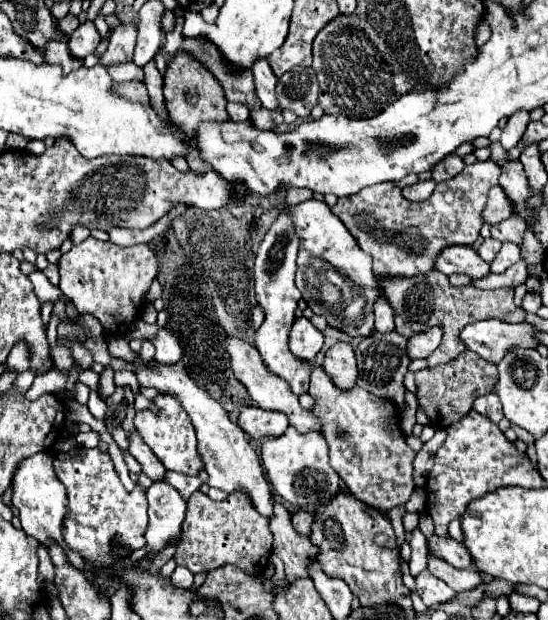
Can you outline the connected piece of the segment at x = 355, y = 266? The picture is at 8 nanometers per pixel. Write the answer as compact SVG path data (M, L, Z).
M312 198L312 200L302 202L298 206L292 206L288 210L290 210L290 216L294 220L300 242L302 242L300 244L300 254L298 254L298 270L304 272L310 266L312 258L320 258L320 260L328 262L344 278L348 278L356 288L360 288L366 294L364 314L372 314L372 306L374 306L374 302L378 300L378 294L380 294L380 286L378 286L378 280L376 280L374 270L372 270L372 258L362 248L358 248L354 236L350 236L346 226L332 214L332 210L324 202L318 202L318 200Z

